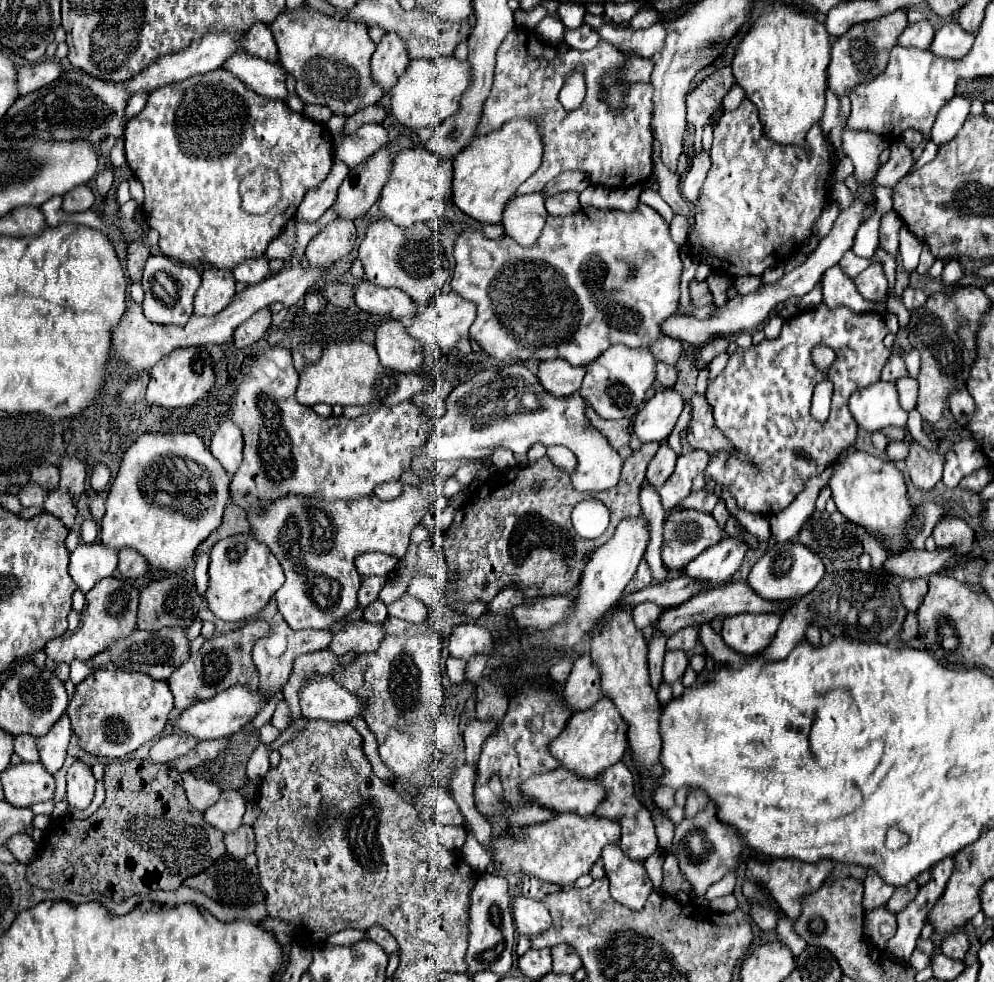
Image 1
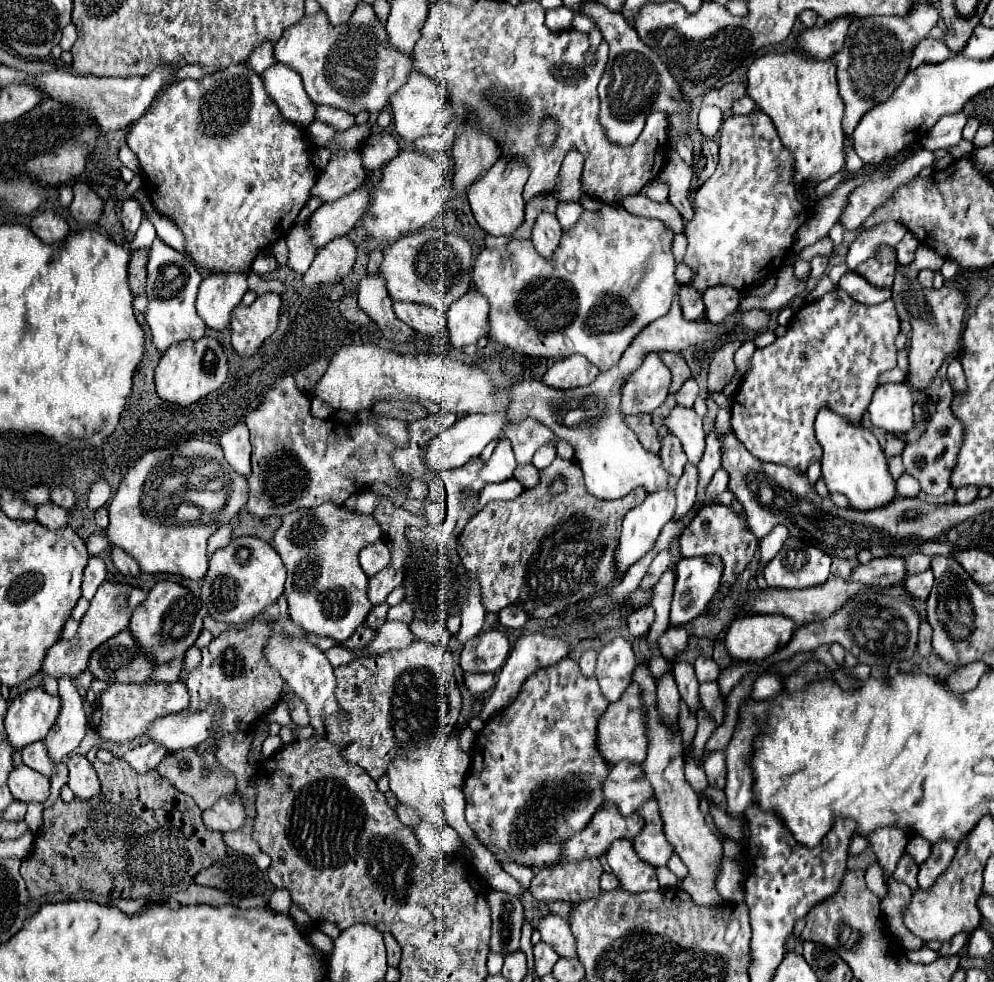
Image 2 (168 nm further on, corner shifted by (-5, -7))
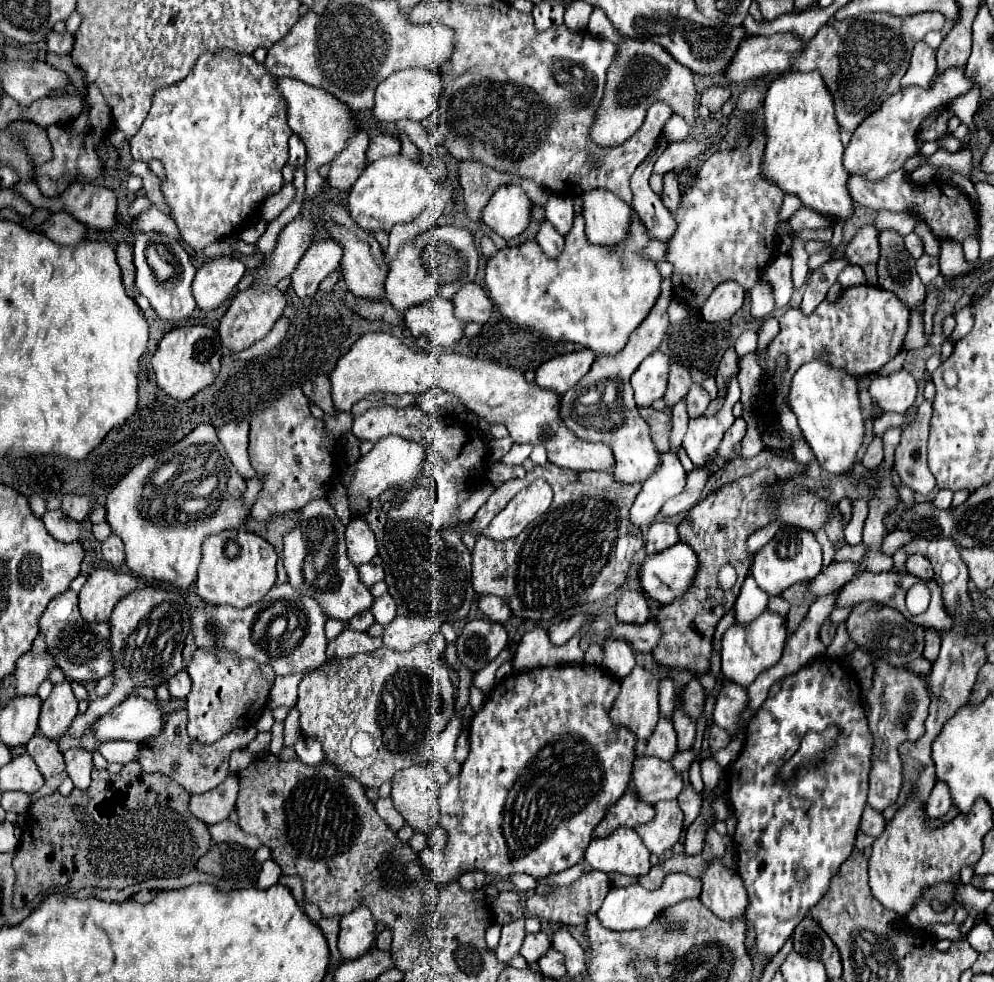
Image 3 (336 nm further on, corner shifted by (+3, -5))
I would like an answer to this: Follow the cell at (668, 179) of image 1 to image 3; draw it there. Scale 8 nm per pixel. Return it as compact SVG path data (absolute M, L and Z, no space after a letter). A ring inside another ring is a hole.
M675 171L665 173L665 177L663 177L663 193L661 193L661 199L663 199L665 207L667 207L671 213L675 213L675 211L679 209L681 191L679 191L679 183L677 183Z

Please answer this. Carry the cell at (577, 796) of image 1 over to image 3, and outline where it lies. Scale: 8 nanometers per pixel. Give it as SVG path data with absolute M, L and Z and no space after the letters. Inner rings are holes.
M637 755L633 759L631 787L635 787L639 801L655 805L657 801L677 799L679 791L683 789L683 777L675 773L671 763L657 757Z

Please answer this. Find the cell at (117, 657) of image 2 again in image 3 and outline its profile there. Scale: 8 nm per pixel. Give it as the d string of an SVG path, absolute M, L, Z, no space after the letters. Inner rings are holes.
M65 591L49 601L41 621L41 633L45 635L47 649L55 657L59 669L71 681L87 683L97 681L111 675L113 661L111 661L111 631L107 623L83 623L77 607L77 595L73 591Z

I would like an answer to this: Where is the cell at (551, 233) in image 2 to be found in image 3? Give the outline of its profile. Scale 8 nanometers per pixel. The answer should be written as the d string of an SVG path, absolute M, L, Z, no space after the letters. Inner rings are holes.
M547 221L541 223L541 229L537 231L535 241L537 241L539 247L543 249L543 253L545 253L547 257L551 257L551 259L557 257L557 255L563 251L563 245L565 245L563 235L559 235L559 233L555 231L555 227L553 227L551 223L547 223Z

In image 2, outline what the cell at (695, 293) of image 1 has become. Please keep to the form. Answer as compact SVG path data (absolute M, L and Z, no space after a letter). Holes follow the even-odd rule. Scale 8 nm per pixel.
M727 285L709 287L703 293L703 301L711 323L721 323L729 313L733 313L739 307L739 299L741 299L741 291L737 291L735 287L727 287Z

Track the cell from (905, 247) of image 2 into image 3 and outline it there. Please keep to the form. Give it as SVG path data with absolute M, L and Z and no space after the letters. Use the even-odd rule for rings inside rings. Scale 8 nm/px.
M909 233L905 237L905 245L907 245L907 251L911 253L911 257L919 259L923 255L923 243L921 243L921 239L915 233Z

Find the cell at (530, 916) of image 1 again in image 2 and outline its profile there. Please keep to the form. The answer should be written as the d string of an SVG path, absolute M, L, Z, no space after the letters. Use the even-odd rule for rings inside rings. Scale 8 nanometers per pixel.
M547 915L539 921L537 929L541 933L541 941L549 943L561 957L567 957L567 959L577 957L575 937L565 919L561 919L559 915Z

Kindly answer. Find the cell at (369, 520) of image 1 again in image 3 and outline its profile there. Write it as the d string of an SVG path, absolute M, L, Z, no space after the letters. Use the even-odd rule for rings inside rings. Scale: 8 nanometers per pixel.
M327 499L311 501L299 511L299 523L295 529L285 533L283 537L283 551L281 551L283 567L287 571L287 577L299 593L307 593L309 597L315 597L319 601L319 607L323 613L327 613L329 619L337 621L349 621L357 613L369 609L373 605L373 595L369 593L369 587L365 587L357 577L357 567L347 557L345 547L345 525L337 519L335 509L327 503ZM325 535L331 535L333 549L331 549L331 561L329 563L317 563L317 551L321 547L321 539Z

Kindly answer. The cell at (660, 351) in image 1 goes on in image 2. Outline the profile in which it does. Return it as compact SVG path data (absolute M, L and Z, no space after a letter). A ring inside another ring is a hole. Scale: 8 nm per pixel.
M661 353L659 355L663 359L663 363L671 369L673 373L673 383L671 383L671 393L677 393L681 389L681 385L691 377L691 371L685 363L685 359L679 353Z

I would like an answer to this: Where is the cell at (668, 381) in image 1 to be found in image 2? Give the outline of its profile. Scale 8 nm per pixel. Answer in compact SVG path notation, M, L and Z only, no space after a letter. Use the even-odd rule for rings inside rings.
M691 377L683 387L681 387L681 391L675 395L675 399L677 399L677 403L681 405L681 407L693 407L693 403L695 403L695 399L699 397L699 385L697 385L697 381Z

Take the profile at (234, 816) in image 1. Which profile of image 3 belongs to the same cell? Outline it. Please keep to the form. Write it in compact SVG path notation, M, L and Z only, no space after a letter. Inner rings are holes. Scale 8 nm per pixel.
M229 775L221 785L215 789L191 797L191 813L199 817L205 825L215 825L219 821L225 821L229 813L235 809L235 799L237 799L237 777Z

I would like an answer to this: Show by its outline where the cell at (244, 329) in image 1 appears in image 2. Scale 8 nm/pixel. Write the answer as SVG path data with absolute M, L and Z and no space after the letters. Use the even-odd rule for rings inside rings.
M277 293L259 295L253 305L239 305L231 313L231 347L241 355L255 355L261 343L277 329L281 297Z

